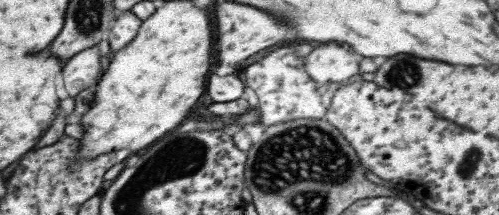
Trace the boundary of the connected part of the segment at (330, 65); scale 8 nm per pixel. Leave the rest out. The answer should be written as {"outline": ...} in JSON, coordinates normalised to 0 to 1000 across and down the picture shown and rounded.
{"outline":[[[653,195],[635,205],[609,265],[609,316],[621,372],[661,395],[687,381],[717,340],[721,279],[721,256],[709,251],[701,214],[685,195]]]}

